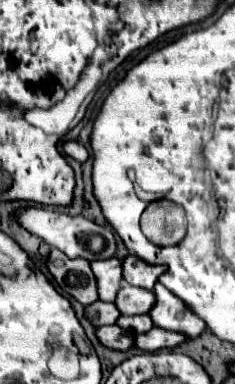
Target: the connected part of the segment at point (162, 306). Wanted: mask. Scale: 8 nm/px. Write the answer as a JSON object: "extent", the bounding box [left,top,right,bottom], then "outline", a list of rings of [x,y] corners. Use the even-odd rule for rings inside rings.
{"extent":[148,283,206,337],"outline":[[[156,283],[154,295],[156,305],[150,309],[148,315],[152,317],[152,321],[156,321],[160,329],[176,331],[186,337],[198,337],[206,329],[204,321],[198,319],[194,313],[190,313],[190,309],[182,305],[182,301],[176,295],[172,295],[164,285]]]}

